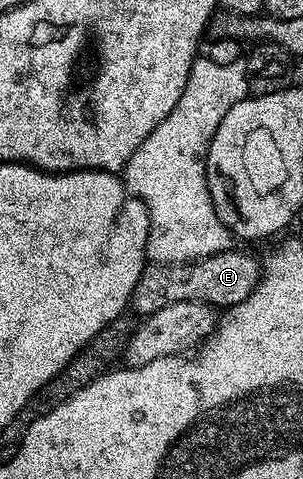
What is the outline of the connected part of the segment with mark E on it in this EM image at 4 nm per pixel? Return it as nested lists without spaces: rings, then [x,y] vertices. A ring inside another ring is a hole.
[[[234,252],[214,253],[198,261],[183,261],[181,265],[147,264],[140,275],[140,283],[136,283],[136,291],[132,295],[129,308],[135,309],[135,314],[149,315],[160,311],[160,307],[185,301],[199,301],[201,305],[211,307],[229,307],[244,303],[244,299],[252,295],[262,279],[262,266],[259,258],[254,258],[252,254]]]

